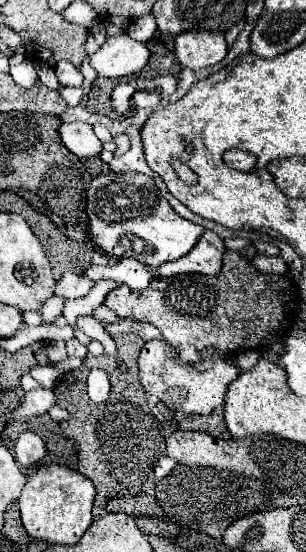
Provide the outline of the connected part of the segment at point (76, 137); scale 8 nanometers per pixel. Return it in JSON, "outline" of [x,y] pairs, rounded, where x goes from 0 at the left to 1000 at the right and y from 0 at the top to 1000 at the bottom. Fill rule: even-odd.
{"outline":[[[229,221],[229,225],[203,225],[190,232],[190,243],[209,257],[209,264],[255,279],[261,286],[294,286],[327,279],[333,272],[333,257],[314,250],[307,236],[294,225],[281,221]]]}

